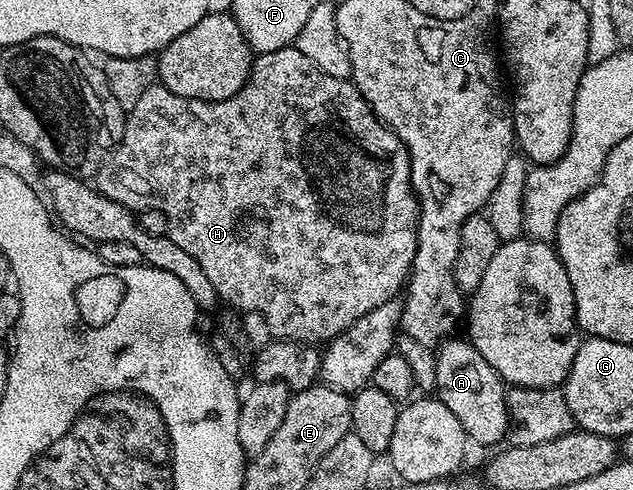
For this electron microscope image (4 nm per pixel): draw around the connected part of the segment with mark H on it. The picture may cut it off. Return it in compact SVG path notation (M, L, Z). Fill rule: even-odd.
M296 47L256 54L247 83L238 93L231 95L231 99L200 101L199 99L187 99L183 95L175 95L171 91L167 91L167 87L160 83L147 87L147 91L143 91L143 96L139 99L139 103L135 103L135 107L128 110L125 118L123 139L120 145L109 154L105 164L99 167L95 178L95 188L107 199L111 199L120 205L126 205L127 208L134 211L146 209L161 211L166 216L169 224L167 235L175 243L179 243L179 247L183 247L183 251L187 251L187 255L199 259L199 267L203 267L203 271L207 274L207 279L211 279L218 298L222 302L230 301L233 304L230 306L234 310L263 315L263 319L267 319L267 327L272 331L274 338L282 341L300 341L304 345L312 345L314 347L332 341L344 329L350 329L359 319L363 319L363 315L367 315L367 311L371 311L375 307L383 307L383 303L394 300L402 292L415 257L418 207L417 194L413 192L413 186L409 183L409 152L407 147L396 137L391 129L386 127L382 121L377 120L376 115L371 111L371 107L363 99L361 92L353 86L352 80L335 79L335 75L327 75L327 71L319 71L319 67L315 67L315 63L311 63L311 59L307 59L307 55L303 55L303 51L299 51Z

